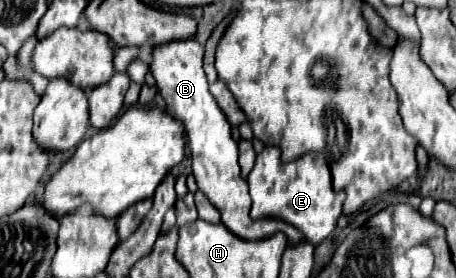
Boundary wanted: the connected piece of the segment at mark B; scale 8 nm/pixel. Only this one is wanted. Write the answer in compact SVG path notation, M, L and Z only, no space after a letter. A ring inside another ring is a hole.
M195 38L173 40L155 46L149 70L157 80L159 94L163 96L169 114L175 116L185 128L197 186L221 210L221 222L241 238L267 238L269 234L283 232L287 234L289 244L305 240L299 230L283 220L263 217L257 222L249 216L251 198L247 192L247 182L239 174L241 170L237 162L237 142L231 138L231 124L227 122L225 114L221 114L221 108L209 92L209 84L203 72L203 46L195 42Z

